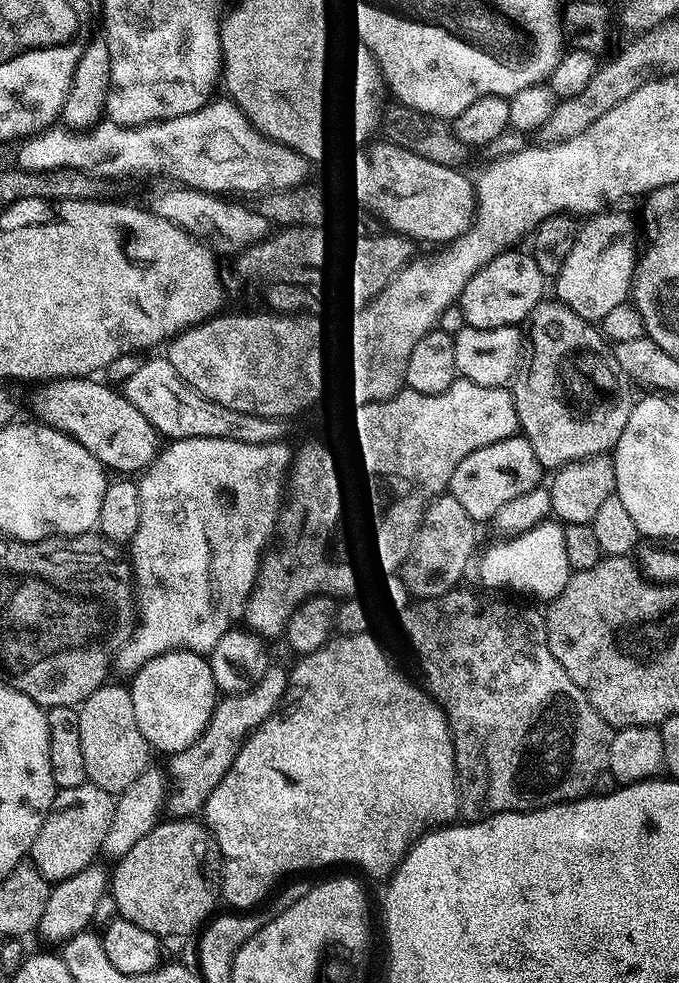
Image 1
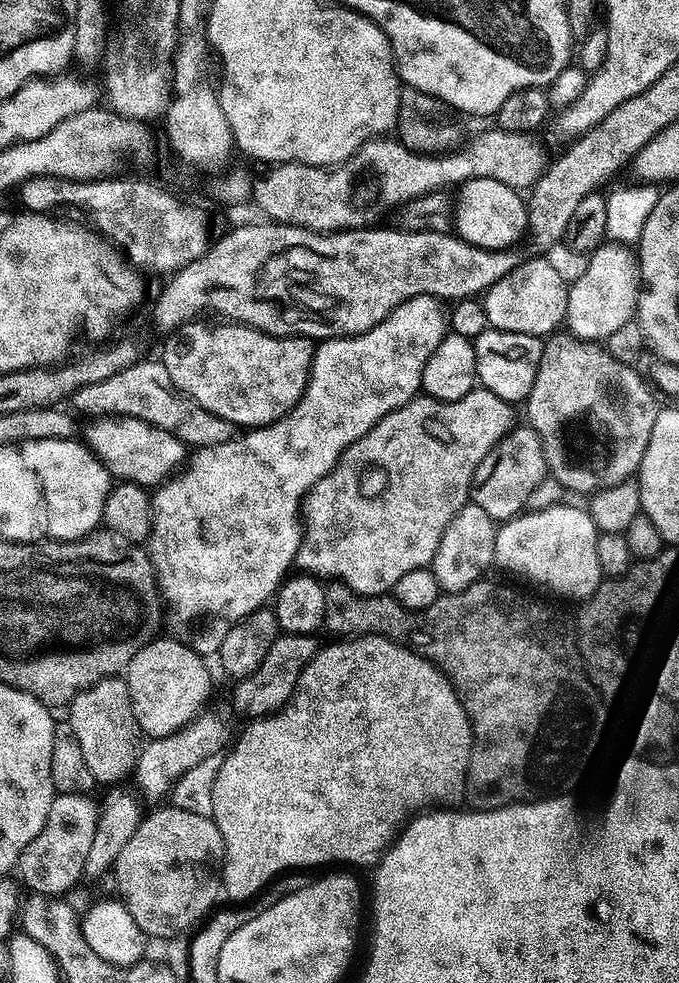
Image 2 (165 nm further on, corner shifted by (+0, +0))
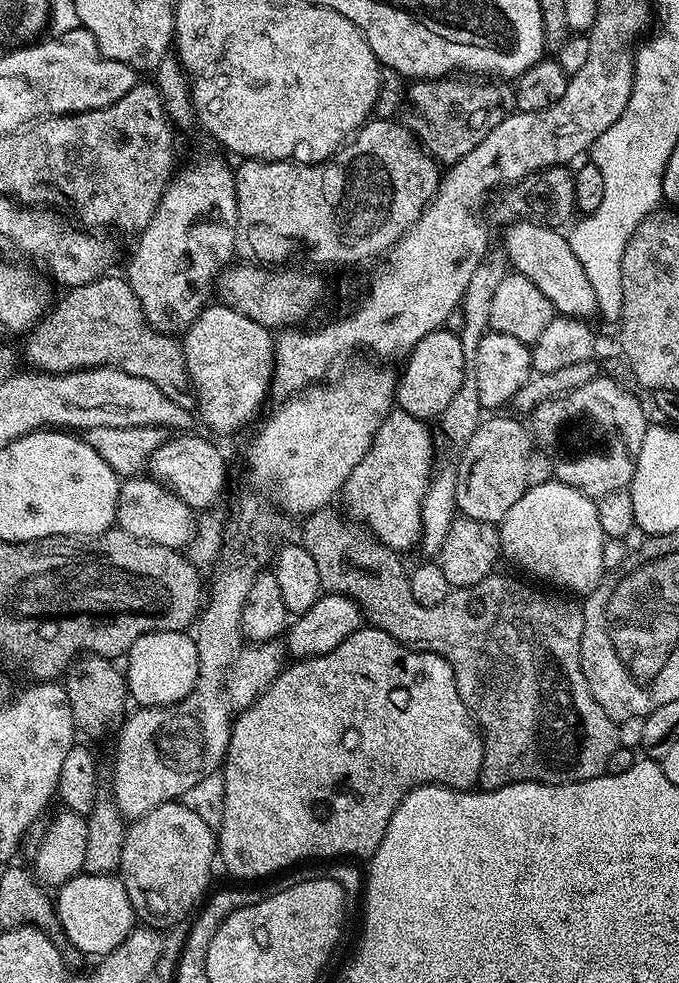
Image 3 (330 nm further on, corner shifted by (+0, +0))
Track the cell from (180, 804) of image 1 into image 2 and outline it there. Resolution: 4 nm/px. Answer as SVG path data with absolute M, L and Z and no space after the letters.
M285 632L277 636L274 646L262 658L262 666L254 670L254 674L235 681L236 689L232 692L232 702L240 712L245 712L248 718L271 716L279 712L284 703L292 696L294 686L302 674L304 667L311 662L314 654L319 652L322 644L316 641L315 635L290 634Z

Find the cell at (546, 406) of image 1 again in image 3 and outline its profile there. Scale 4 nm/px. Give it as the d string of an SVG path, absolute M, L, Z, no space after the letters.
M601 374L596 379L586 382L586 386L578 386L573 392L568 392L565 396L555 396L553 400L547 400L539 404L530 414L531 419L536 419L536 432L534 428L534 444L539 451L542 451L552 460L552 471L555 479L562 481L566 486L577 488L578 491L586 493L593 498L599 498L610 494L619 488L627 489L632 483L632 475L636 469L636 459L638 450L642 446L642 438L650 426L650 420L644 417L644 408L640 405L640 400L632 392L627 392L616 380L611 380L607 374Z

